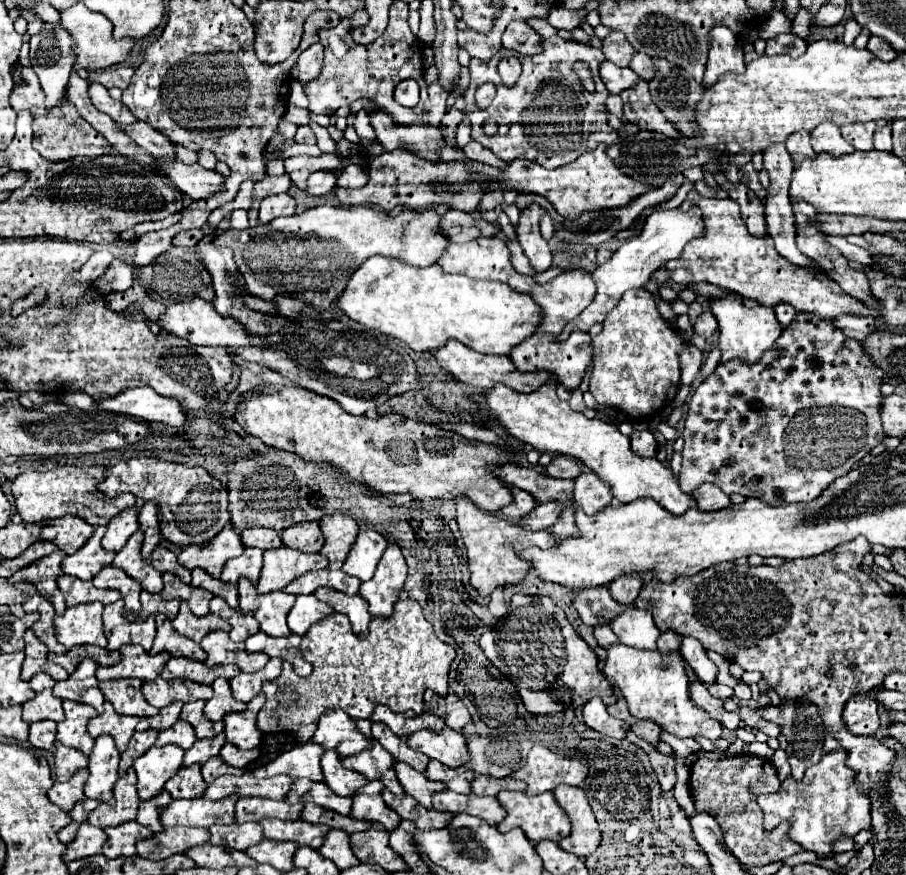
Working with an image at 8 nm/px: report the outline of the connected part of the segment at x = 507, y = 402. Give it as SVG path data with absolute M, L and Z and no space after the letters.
M549 380L531 394L519 394L499 384L487 390L485 398L499 424L503 424L511 436L525 444L531 444L541 452L555 452L581 460L603 482L611 484L613 496L619 502L627 504L637 498L653 498L673 514L683 514L687 508L695 506L695 500L679 488L677 478L669 468L665 468L657 458L641 458L633 454L629 446L629 436L623 436L615 424L603 422L599 418L589 420L583 414L573 412L569 402L557 398L555 386L557 382Z

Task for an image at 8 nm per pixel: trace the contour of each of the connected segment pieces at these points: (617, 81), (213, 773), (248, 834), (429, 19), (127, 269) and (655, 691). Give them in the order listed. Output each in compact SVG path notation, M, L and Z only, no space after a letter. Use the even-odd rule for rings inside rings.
M609 60L601 64L601 78L611 94L621 94L623 90L635 88L639 84L639 76L631 68L619 68Z
M215 756L215 758L211 758L207 764L203 764L203 780L207 782L207 784L211 784L215 778L219 778L219 776L223 776L223 774L233 774L233 776L241 776L243 774L243 770L241 768L233 768L233 766L229 766L229 764L225 764L219 756Z
M257 822L233 824L233 826L215 824L209 828L209 832L211 832L211 840L209 840L211 844L241 850L241 852L263 840L263 828L259 828Z
M421 4L421 28L419 28L419 42L431 46L435 40L435 24L433 24L433 4Z
M113 260L105 274L101 274L93 282L93 286L99 288L99 292L103 292L105 296L111 292L125 292L133 284L133 270L135 266L125 266L125 262L121 260Z
M613 644L611 648L607 648L607 660L603 672L621 690L623 698L629 704L631 716L635 716L637 720L651 720L659 724L661 730L677 738L697 738L697 736L709 740L721 738L723 726L717 720L709 718L707 712L703 712L689 700L689 678L683 670L681 654L665 656L659 650L645 652L625 644ZM661 662L667 662L669 668L659 668Z

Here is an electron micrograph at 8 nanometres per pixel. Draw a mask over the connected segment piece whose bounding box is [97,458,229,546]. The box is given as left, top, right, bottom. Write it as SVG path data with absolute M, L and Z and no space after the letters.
M157 458L121 460L109 470L109 476L97 488L109 498L129 492L141 500L153 500L159 508L161 536L177 546L203 544L215 538L229 522L227 490L201 466L189 468L185 464L163 462Z

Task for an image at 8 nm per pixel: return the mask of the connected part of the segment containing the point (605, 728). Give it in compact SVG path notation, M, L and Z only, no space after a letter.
M599 696L591 698L583 706L583 722L585 722L585 726L589 726L589 728L593 728L605 736L617 738L617 740L623 740L627 730L629 730L629 726L623 720L617 720L617 718L607 714L607 708Z

